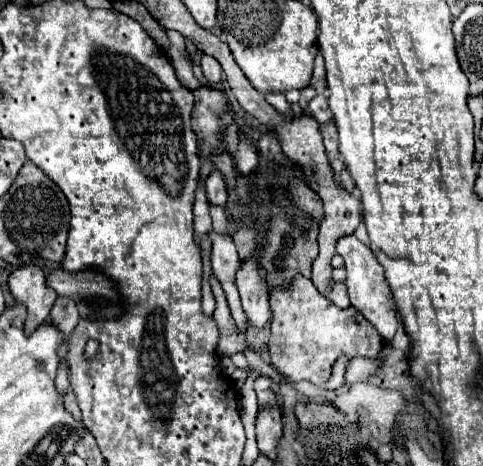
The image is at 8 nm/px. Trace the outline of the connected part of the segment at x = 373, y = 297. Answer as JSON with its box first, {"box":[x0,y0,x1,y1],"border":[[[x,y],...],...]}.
{"box":[337,236,399,342],"border":[[[347,236],[347,238],[339,238],[337,240],[337,252],[343,256],[345,260],[345,286],[349,290],[349,298],[351,298],[351,306],[357,308],[375,328],[377,332],[383,336],[385,342],[391,342],[393,340],[393,334],[399,326],[399,320],[397,320],[397,314],[393,310],[393,304],[391,304],[391,292],[387,290],[385,286],[385,280],[383,280],[383,268],[381,264],[375,260],[371,248],[367,244],[363,244],[361,240],[357,240],[355,236]]]}

